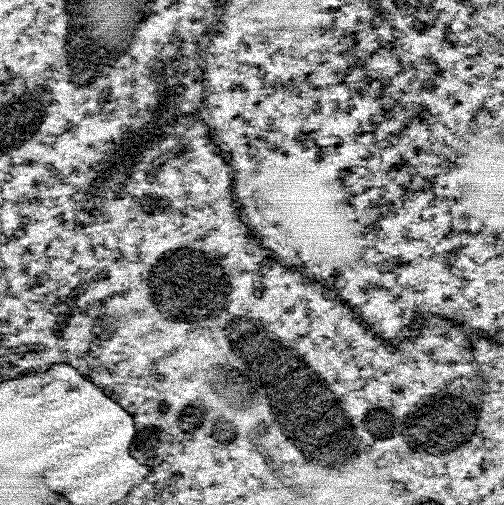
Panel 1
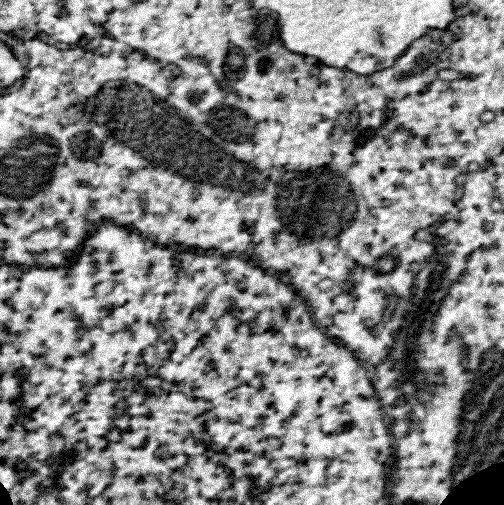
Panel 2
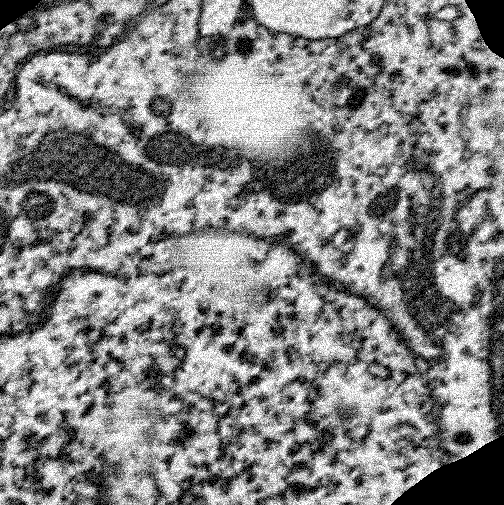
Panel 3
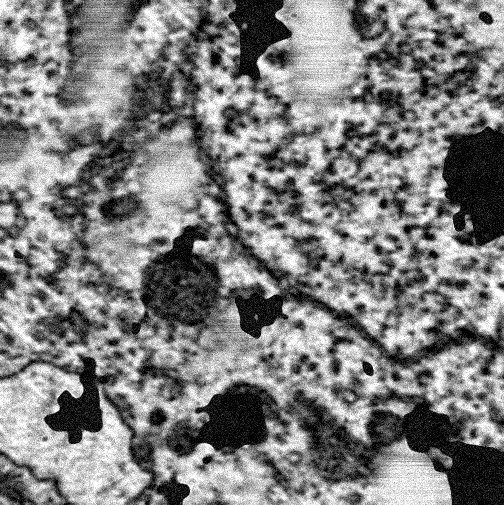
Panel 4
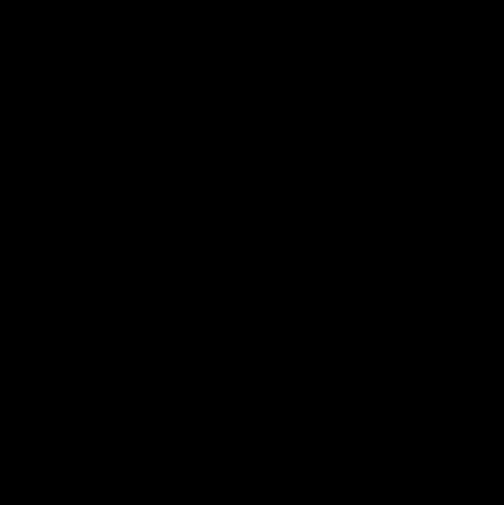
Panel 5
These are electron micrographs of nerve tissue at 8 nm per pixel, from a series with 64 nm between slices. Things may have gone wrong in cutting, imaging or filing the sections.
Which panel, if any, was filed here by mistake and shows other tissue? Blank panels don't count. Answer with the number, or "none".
none

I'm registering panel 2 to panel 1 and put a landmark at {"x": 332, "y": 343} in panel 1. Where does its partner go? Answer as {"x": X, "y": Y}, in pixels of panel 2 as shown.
{"x": 160, "y": 204}

